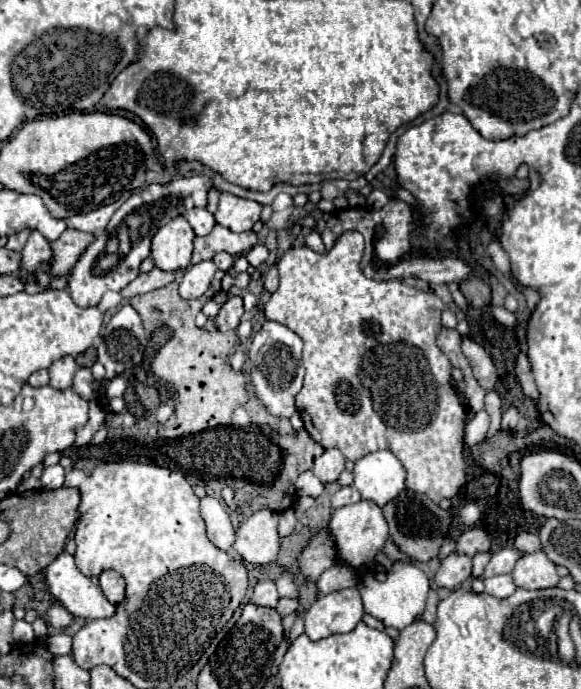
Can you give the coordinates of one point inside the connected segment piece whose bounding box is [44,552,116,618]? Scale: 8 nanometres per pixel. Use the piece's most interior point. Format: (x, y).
(73, 590)

